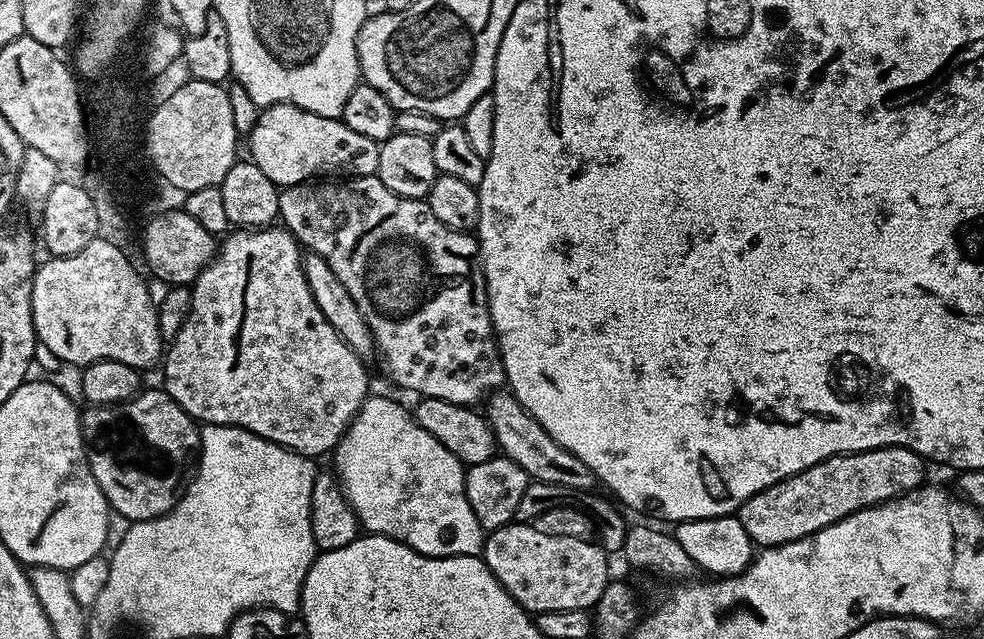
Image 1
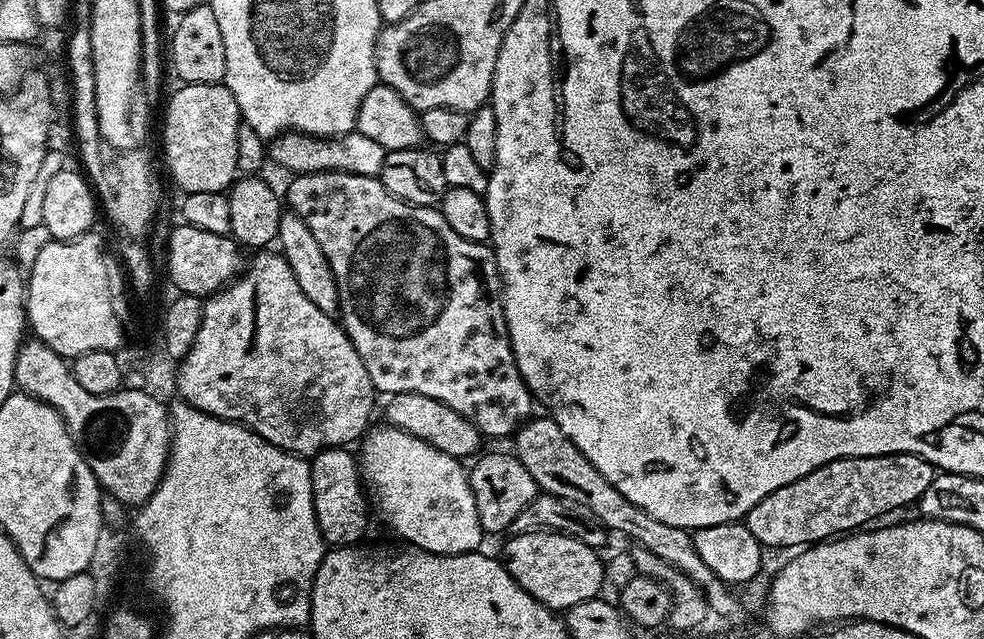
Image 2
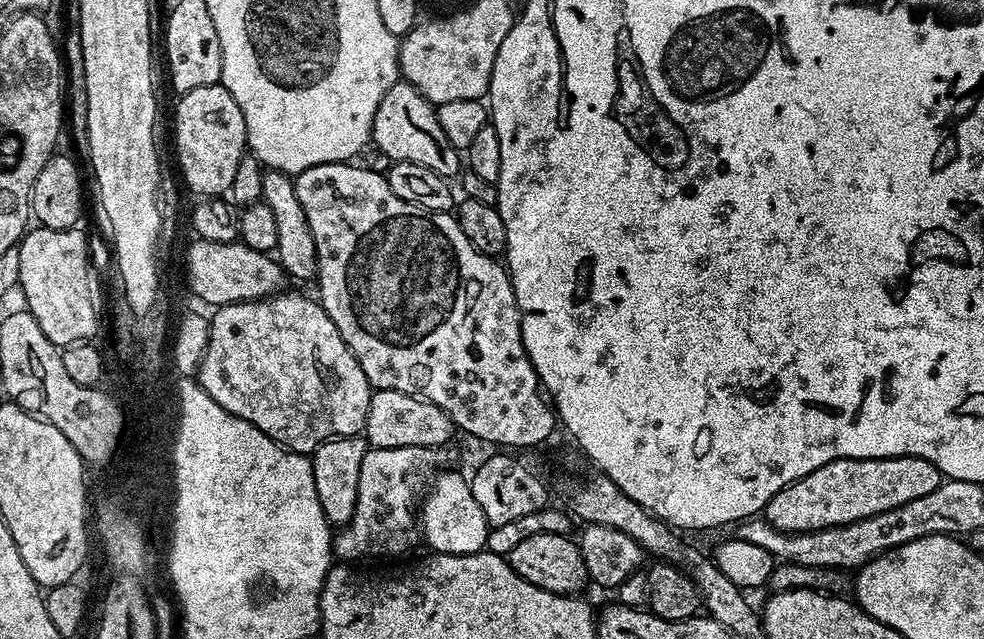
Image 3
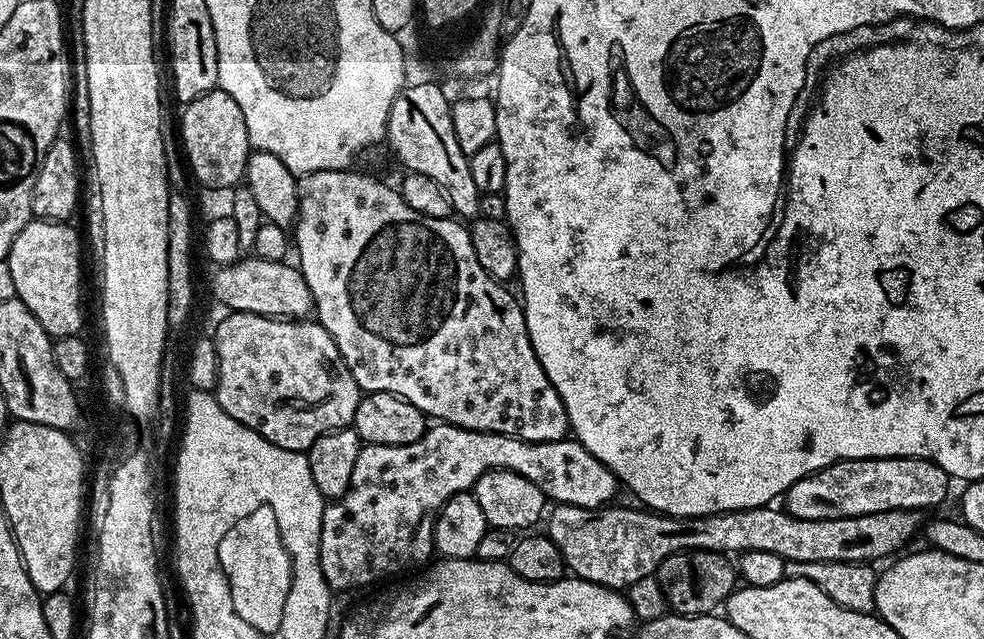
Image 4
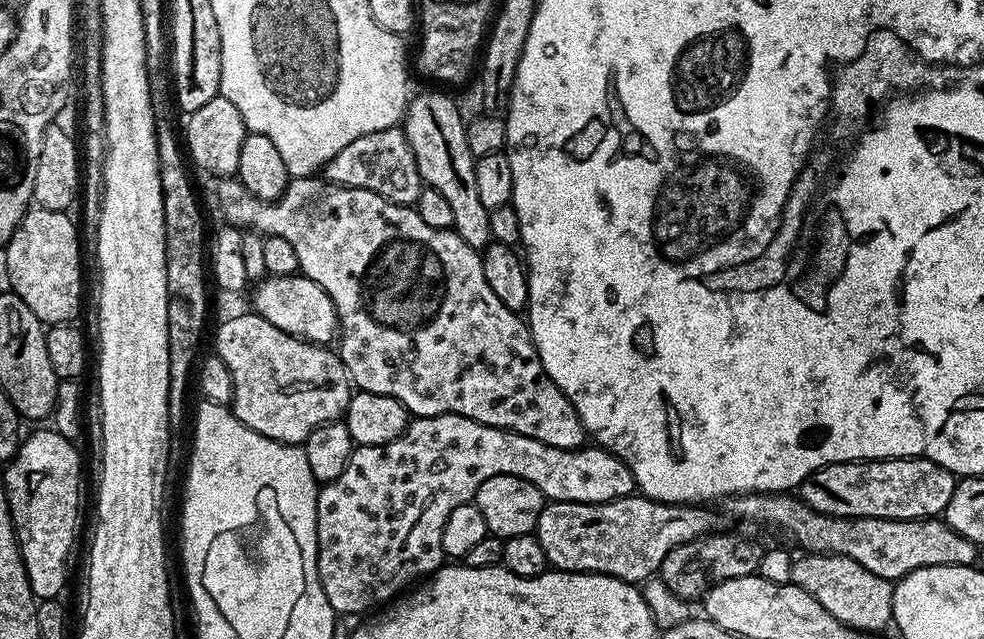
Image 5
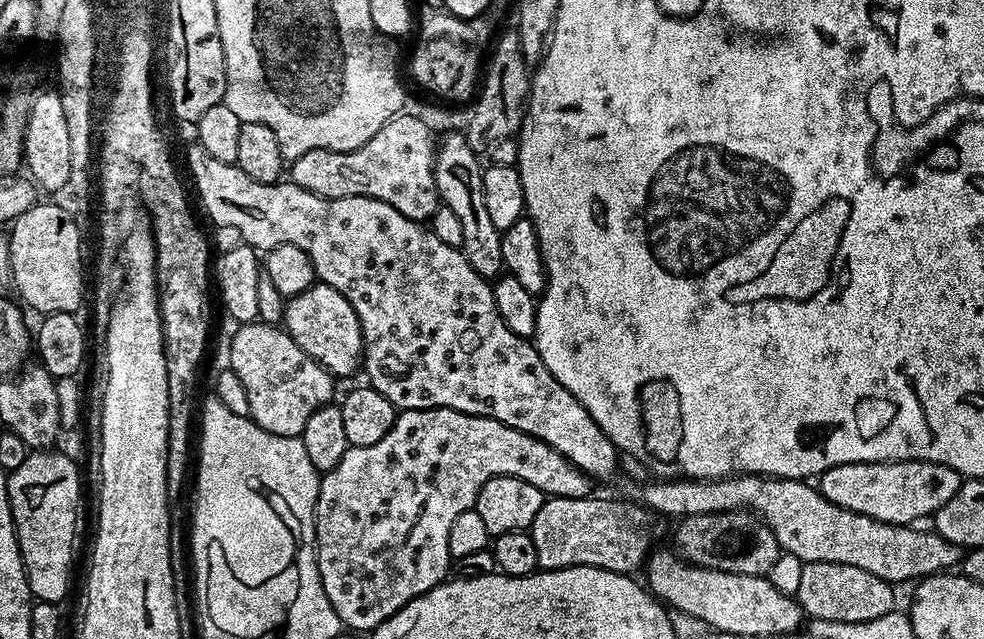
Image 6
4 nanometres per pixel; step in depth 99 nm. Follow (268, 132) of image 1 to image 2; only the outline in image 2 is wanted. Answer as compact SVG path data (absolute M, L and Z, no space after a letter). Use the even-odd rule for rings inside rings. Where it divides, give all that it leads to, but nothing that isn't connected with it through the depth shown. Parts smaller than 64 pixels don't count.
M351 131L344 136L317 138L305 132L281 132L270 144L271 163L281 164L288 174L302 172L349 172L359 176L379 177L385 150L366 134Z

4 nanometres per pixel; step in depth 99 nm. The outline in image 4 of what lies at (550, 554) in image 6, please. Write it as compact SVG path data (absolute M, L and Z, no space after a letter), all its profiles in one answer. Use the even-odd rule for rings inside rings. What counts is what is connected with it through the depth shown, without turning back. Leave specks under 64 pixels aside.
M556 504L555 507L547 513L546 524L548 520L548 528L546 534L554 542L554 546L558 546L558 550L564 559L565 569L577 580L589 580L595 584L601 584L613 590L626 590L634 582L638 582L638 578L646 578L655 573L656 567L659 566L666 558L670 558L670 554L675 552L722 552L725 554L743 554L753 552L754 550L770 550L770 554L778 554L778 558L790 562L842 562L842 563L860 563L875 562L883 556L892 558L901 550L907 549L912 539L917 539L918 533L922 528L921 513L914 508L899 508L898 510L886 510L878 514L862 514L861 516L851 516L850 518L826 518L825 520L811 520L810 518L794 518L790 513L781 510L776 506L765 506L763 508L747 508L746 510L734 510L733 512L719 512L718 514L706 514L705 516L666 516L663 512L653 512L645 510L643 507L636 508L612 508L613 506L605 506L603 508L583 508L582 506L574 506L573 504Z

